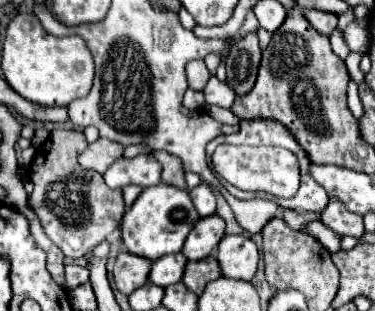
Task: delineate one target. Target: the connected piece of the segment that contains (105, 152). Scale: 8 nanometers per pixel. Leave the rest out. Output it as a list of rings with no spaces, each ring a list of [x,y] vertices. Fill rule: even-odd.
[[[98,138],[96,142],[86,146],[86,150],[80,154],[78,162],[82,164],[82,168],[104,174],[112,166],[112,162],[122,156],[122,152],[124,152],[122,144],[110,142],[106,138]]]

